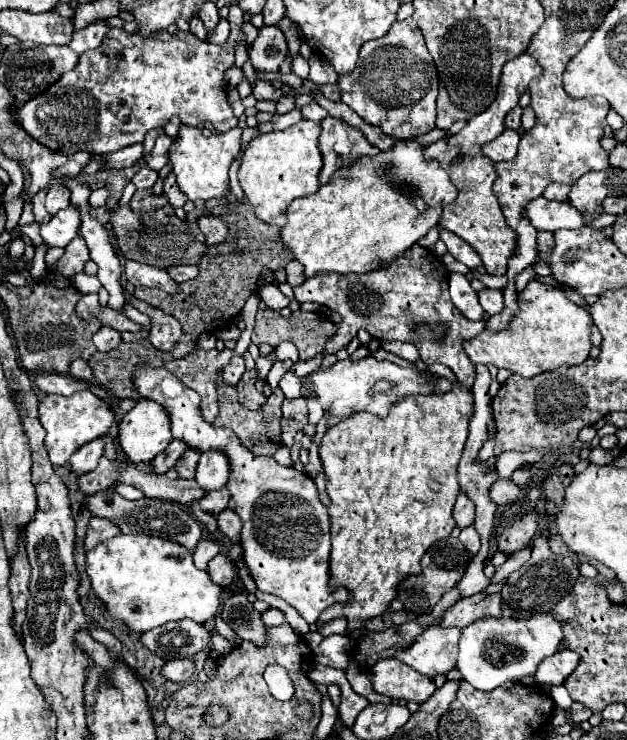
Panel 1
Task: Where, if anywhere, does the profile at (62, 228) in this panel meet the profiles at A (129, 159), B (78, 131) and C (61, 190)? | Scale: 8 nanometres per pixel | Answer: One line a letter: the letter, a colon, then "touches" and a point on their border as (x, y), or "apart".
A: apart
B: apart
C: touches (61, 210)

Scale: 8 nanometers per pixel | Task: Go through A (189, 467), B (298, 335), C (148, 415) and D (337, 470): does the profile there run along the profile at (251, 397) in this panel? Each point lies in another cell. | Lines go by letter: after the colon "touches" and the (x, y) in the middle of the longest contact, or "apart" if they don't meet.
A: apart
B: apart
C: apart
D: apart

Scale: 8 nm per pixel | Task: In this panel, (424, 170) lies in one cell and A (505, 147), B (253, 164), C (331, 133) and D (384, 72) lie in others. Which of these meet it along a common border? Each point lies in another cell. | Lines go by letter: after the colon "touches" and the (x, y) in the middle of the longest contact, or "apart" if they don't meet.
A: apart
B: touches (302, 196)
C: touches (350, 161)
D: touches (405, 139)

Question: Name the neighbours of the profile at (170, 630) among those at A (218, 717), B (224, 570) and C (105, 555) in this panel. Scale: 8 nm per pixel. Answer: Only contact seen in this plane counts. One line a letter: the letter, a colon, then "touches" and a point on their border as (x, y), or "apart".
A: apart
B: apart
C: touches (173, 621)

